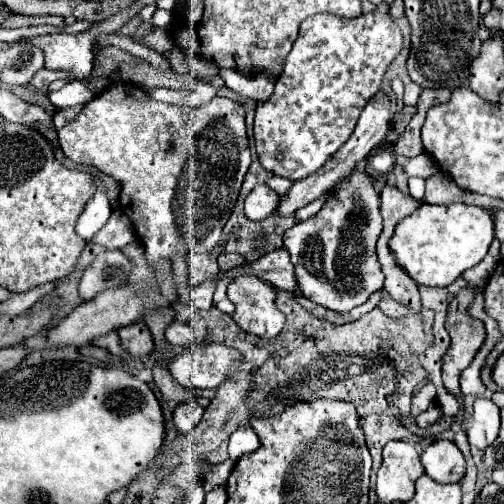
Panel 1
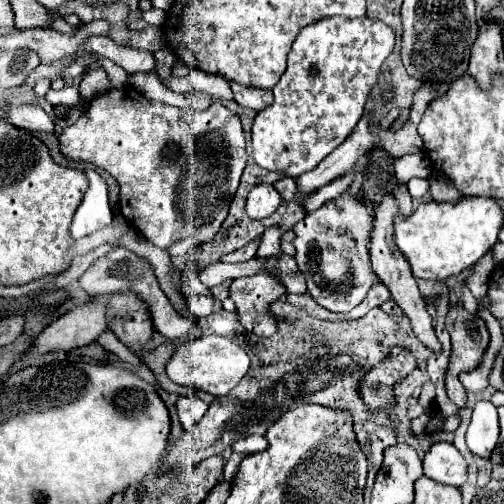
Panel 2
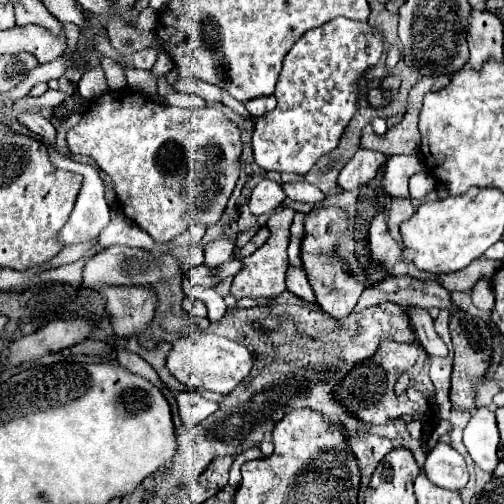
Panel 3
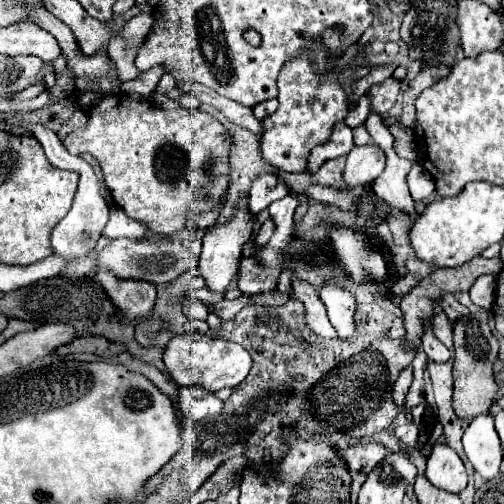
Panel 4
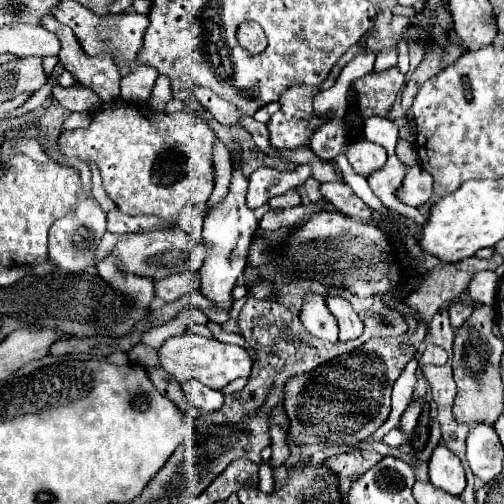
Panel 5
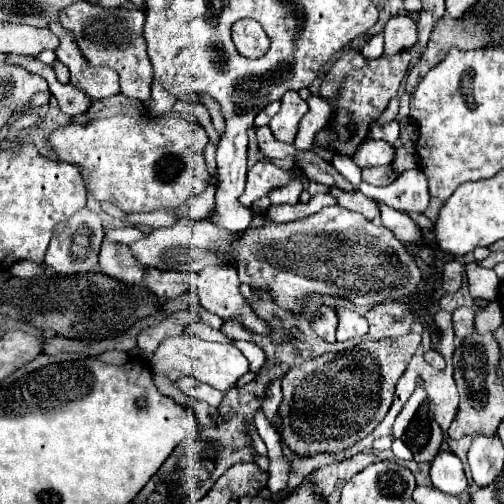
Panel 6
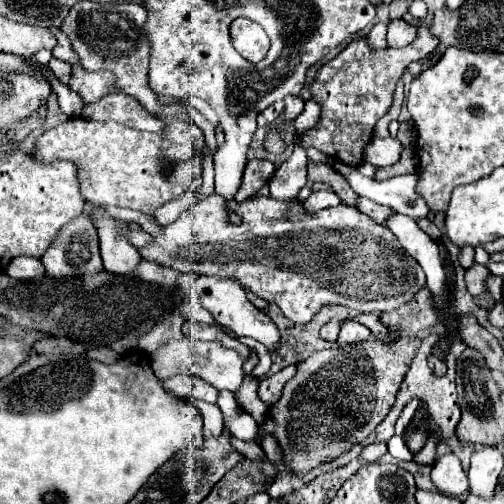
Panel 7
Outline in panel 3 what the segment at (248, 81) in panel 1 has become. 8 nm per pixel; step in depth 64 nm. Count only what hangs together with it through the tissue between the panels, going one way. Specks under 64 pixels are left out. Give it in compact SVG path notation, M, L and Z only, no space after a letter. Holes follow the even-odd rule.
M258 96L258 98L252 98L248 102L244 102L246 110L256 118L258 114L262 116L262 112L268 112L276 106L276 98L274 96Z

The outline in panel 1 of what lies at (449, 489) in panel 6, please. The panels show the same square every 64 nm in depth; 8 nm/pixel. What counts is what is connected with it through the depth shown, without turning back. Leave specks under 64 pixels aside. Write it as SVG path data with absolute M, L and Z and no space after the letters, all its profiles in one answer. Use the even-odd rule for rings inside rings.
M436 440L422 452L426 474L436 482L460 482L464 476L464 456L450 440Z

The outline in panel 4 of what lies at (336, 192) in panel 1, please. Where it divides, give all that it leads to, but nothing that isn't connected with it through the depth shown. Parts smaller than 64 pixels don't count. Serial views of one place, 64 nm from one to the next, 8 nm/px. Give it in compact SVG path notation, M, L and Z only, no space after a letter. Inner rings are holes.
M324 282L324 286L318 290L320 300L326 306L328 318L332 326L336 328L340 338L354 334L354 310L356 310L356 298L350 290L336 282Z

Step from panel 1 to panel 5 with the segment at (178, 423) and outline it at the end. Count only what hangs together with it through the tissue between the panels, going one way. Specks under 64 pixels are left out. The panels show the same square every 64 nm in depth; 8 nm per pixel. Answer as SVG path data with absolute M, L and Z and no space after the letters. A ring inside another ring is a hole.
M190 380L188 384L182 386L188 402L198 408L202 414L212 414L216 410L222 408L224 404L224 396L222 392L216 392L216 390L210 390L208 386L196 382L196 380Z

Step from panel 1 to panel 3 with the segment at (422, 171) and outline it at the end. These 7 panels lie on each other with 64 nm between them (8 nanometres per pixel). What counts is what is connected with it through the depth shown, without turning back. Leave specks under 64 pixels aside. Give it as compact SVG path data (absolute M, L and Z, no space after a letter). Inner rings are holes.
M392 156L386 162L386 174L382 180L384 190L394 194L406 194L408 192L408 180L412 174L426 170L420 156Z

